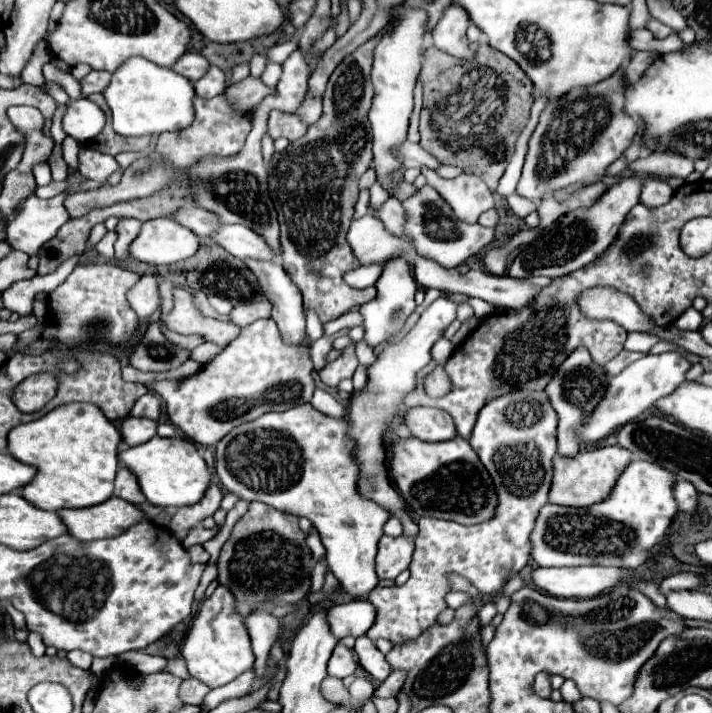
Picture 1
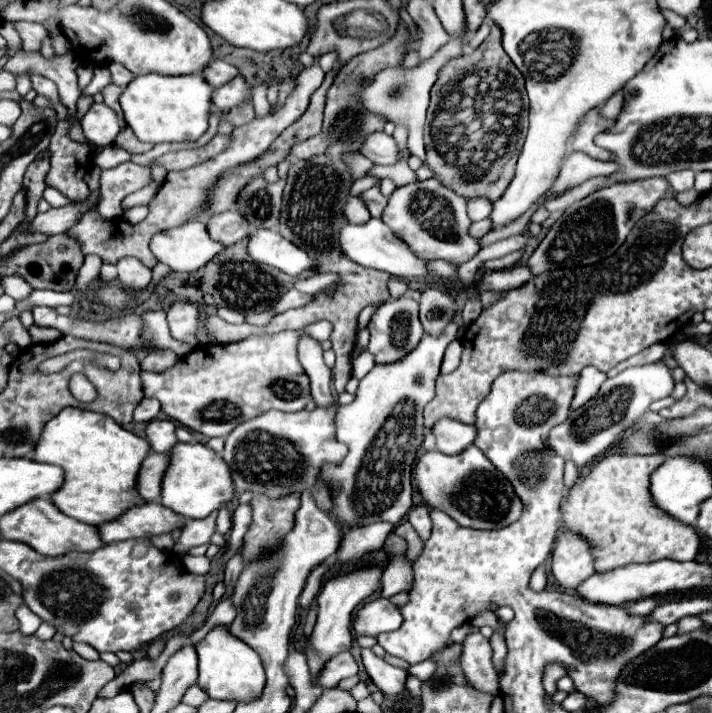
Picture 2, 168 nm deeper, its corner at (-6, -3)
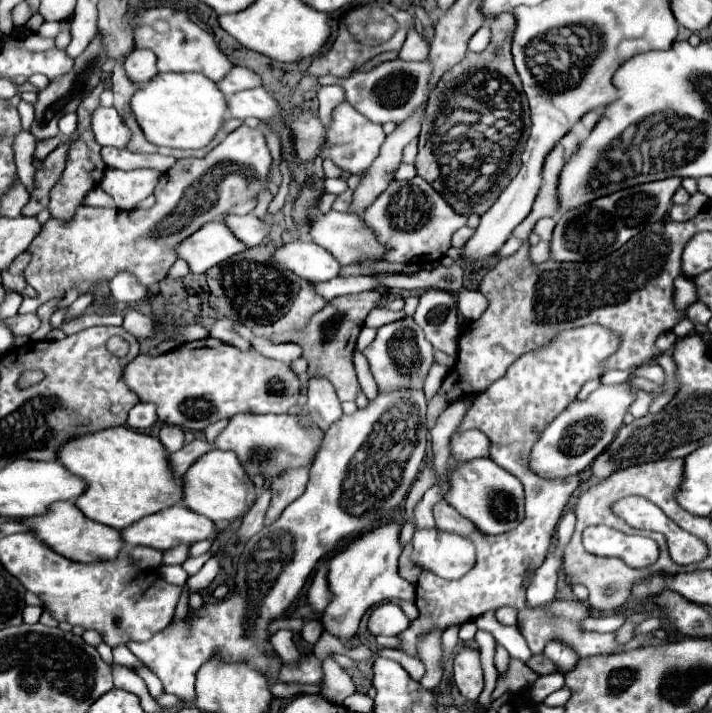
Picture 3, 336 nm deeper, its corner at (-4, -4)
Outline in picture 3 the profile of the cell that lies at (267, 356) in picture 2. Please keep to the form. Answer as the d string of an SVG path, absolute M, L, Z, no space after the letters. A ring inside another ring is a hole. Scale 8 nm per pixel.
M212 337L184 343L158 357L138 355L126 365L124 381L140 397L140 401L150 401L158 407L158 421L192 431L204 431L208 425L220 419L230 419L238 413L288 413L300 397L300 377L292 371L290 363L264 357L256 349L240 351L234 345L220 343Z

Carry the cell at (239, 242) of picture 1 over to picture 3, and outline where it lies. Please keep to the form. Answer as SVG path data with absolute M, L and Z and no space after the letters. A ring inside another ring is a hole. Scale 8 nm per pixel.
M290 241L280 245L274 251L274 261L302 279L308 281L328 281L338 275L338 261L326 249L316 243L306 241Z

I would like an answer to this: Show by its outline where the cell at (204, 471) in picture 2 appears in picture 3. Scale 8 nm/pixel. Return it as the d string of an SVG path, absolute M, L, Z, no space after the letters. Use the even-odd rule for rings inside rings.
M212 449L198 457L192 467L186 471L182 479L182 503L190 511L208 517L214 523L230 523L254 503L256 499L256 489L248 481L246 471L242 469L238 457L230 451L218 451Z

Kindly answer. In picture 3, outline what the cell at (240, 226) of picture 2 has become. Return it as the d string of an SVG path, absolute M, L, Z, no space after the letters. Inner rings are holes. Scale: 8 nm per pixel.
M228 215L224 223L246 247L260 245L268 233L268 225L254 215Z

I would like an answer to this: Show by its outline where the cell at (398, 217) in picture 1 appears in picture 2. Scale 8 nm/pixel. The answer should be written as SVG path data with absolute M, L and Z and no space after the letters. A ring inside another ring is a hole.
M378 180L372 188L368 188L366 192L362 192L360 198L364 200L364 204L366 204L370 216L374 216L374 218L380 218L380 216L382 216L382 210L384 210L384 206L386 206L388 198L384 198L382 192L380 192L380 180Z

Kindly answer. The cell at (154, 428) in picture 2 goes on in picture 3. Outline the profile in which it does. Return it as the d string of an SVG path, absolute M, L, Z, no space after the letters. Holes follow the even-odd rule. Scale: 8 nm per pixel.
M164 425L158 433L158 439L162 441L162 445L168 453L174 453L184 445L184 431L174 425Z

